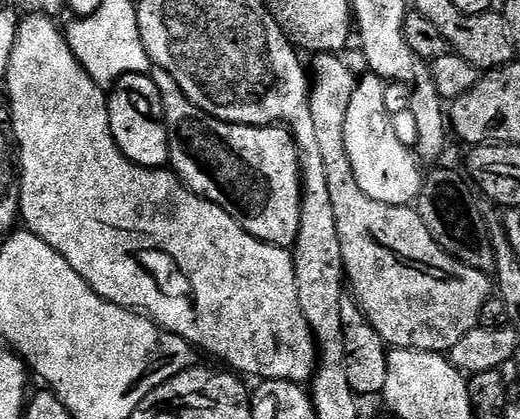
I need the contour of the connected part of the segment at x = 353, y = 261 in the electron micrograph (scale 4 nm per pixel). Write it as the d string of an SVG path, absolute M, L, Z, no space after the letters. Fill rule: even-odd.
M319 52L313 57L310 109L324 157L332 211L336 214L336 234L340 234L342 271L348 281L349 291L350 288L354 291L351 292L353 299L358 301L366 320L390 348L449 353L450 348L456 346L464 334L468 334L468 330L479 327L481 308L492 296L491 277L448 255L436 238L432 238L428 226L424 226L417 207L388 206L384 202L376 202L376 198L368 198L368 194L360 190L348 158L348 146L344 146L344 122L348 118L348 105L352 102L359 77L354 76L353 70L342 58L332 52Z

